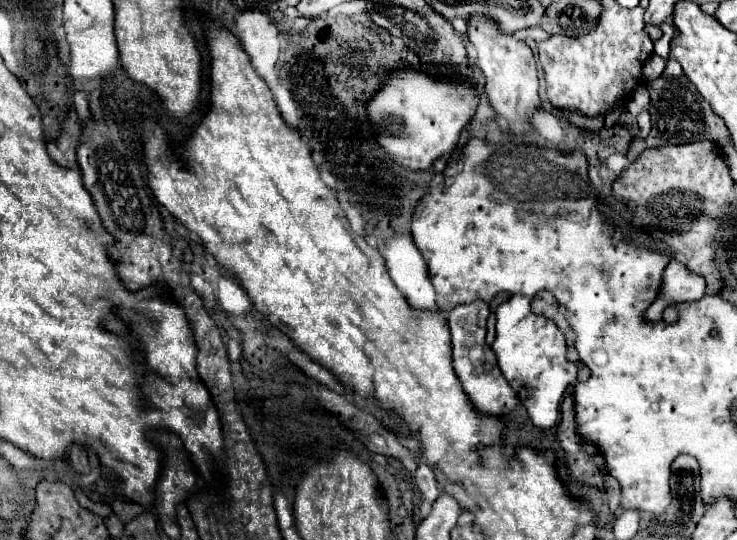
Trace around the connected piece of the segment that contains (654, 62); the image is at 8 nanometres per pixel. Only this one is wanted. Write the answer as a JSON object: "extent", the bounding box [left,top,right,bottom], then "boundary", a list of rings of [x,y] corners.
{"extent":[643,58,667,80],"boundary":[[[649,58],[649,60],[645,62],[645,66],[643,66],[643,76],[645,76],[645,80],[655,80],[655,78],[659,78],[661,72],[665,70],[665,64],[667,64],[665,58]]]}

